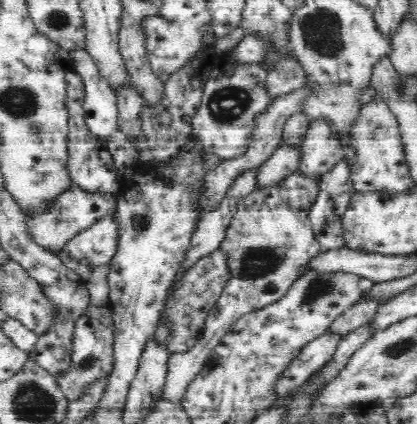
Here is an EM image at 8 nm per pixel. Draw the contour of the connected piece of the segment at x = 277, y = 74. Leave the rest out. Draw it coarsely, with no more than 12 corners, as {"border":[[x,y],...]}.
{"border":[[290,51],[268,72],[270,101],[302,89],[306,73]]}

